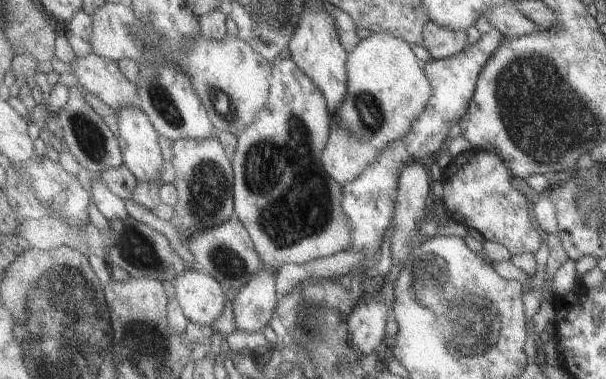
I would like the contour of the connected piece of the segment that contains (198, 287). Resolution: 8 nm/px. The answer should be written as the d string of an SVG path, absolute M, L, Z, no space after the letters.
M199 271L181 274L173 285L168 285L191 322L211 327L225 311L223 286L211 274Z

